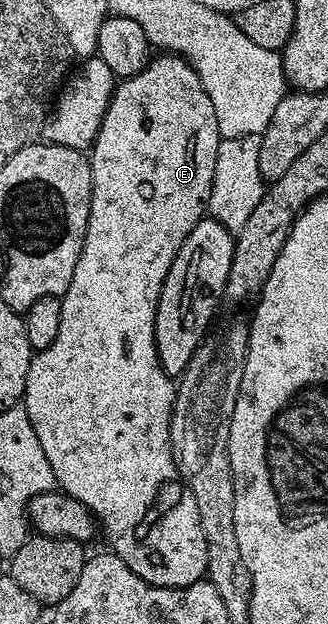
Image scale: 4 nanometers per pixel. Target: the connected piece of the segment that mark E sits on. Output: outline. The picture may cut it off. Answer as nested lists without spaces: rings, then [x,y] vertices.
[[[156,54],[143,71],[116,82],[115,91],[101,121],[101,129],[89,148],[93,177],[89,225],[77,269],[73,269],[73,281],[69,281],[69,289],[61,297],[61,330],[57,332],[57,341],[53,341],[49,349],[32,354],[21,400],[22,406],[26,407],[29,413],[29,421],[33,421],[33,433],[37,433],[41,449],[45,449],[45,457],[53,469],[58,490],[72,495],[86,505],[95,516],[101,535],[111,542],[110,550],[119,555],[121,561],[125,561],[125,565],[129,565],[129,569],[137,573],[137,577],[158,587],[188,587],[200,582],[207,574],[207,542],[201,529],[201,513],[197,513],[197,501],[193,501],[193,493],[180,477],[175,455],[171,451],[171,411],[175,407],[176,384],[172,376],[167,375],[159,364],[155,344],[155,318],[157,301],[161,297],[161,285],[165,285],[171,263],[177,257],[181,245],[185,245],[185,237],[193,233],[193,225],[205,218],[220,138],[217,113],[213,113],[213,101],[209,101],[209,93],[205,93],[201,77],[197,77],[197,73],[183,56]]]

